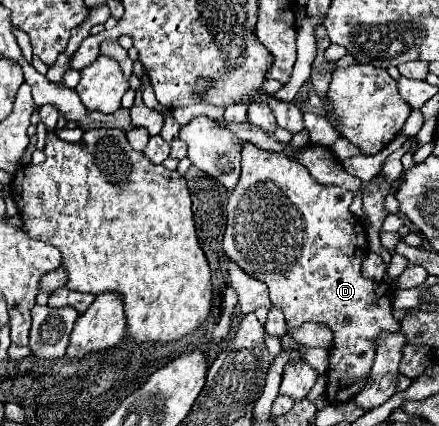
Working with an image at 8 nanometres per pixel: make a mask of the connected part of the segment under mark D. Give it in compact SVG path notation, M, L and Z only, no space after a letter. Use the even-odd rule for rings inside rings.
M244 143L242 149L242 175L238 179L238 185L234 187L234 191L228 197L228 205L226 205L226 235L224 235L224 253L230 261L234 261L240 269L244 269L246 275L262 281L268 285L268 293L270 293L270 301L274 307L282 307L284 317L286 317L286 325L288 327L300 327L304 323L324 323L334 339L332 339L332 347L330 347L330 357L328 357L328 385L326 385L326 399L332 405L338 403L346 403L350 399L354 399L366 385L368 385L368 377L370 377L370 365L372 365L372 355L376 353L375 340L378 338L380 331L398 331L400 329L400 321L394 319L392 315L392 295L394 295L394 287L386 281L374 281L362 275L360 265L364 255L368 253L368 237L366 237L366 229L362 227L362 223L348 211L348 205L352 203L352 193L348 189L342 187L334 187L334 185L320 185L316 183L316 179L308 173L308 169L292 159L284 159L282 155L272 155L270 151L260 151L258 147L252 147L250 143ZM246 235L250 235L250 247L252 251L248 251L248 255L244 255L246 251Z

